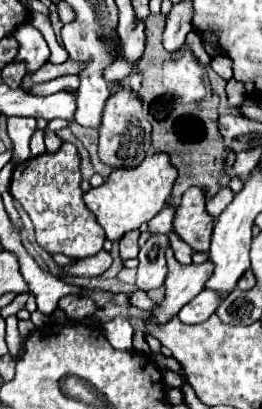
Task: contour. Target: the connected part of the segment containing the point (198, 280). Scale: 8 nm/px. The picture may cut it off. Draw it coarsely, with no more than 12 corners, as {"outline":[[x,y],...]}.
{"outline":[[165,257],[165,301],[151,311],[159,323],[197,297],[213,273],[201,265]]}

